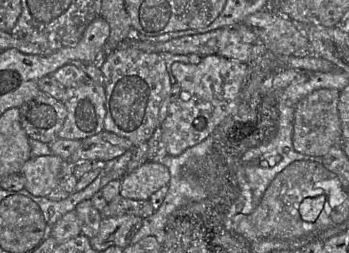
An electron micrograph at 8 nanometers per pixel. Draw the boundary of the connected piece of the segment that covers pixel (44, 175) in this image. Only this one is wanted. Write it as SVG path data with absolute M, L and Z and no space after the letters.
M54 154L31 157L24 163L20 173L25 177L25 189L37 197L47 197L60 185L63 159Z

